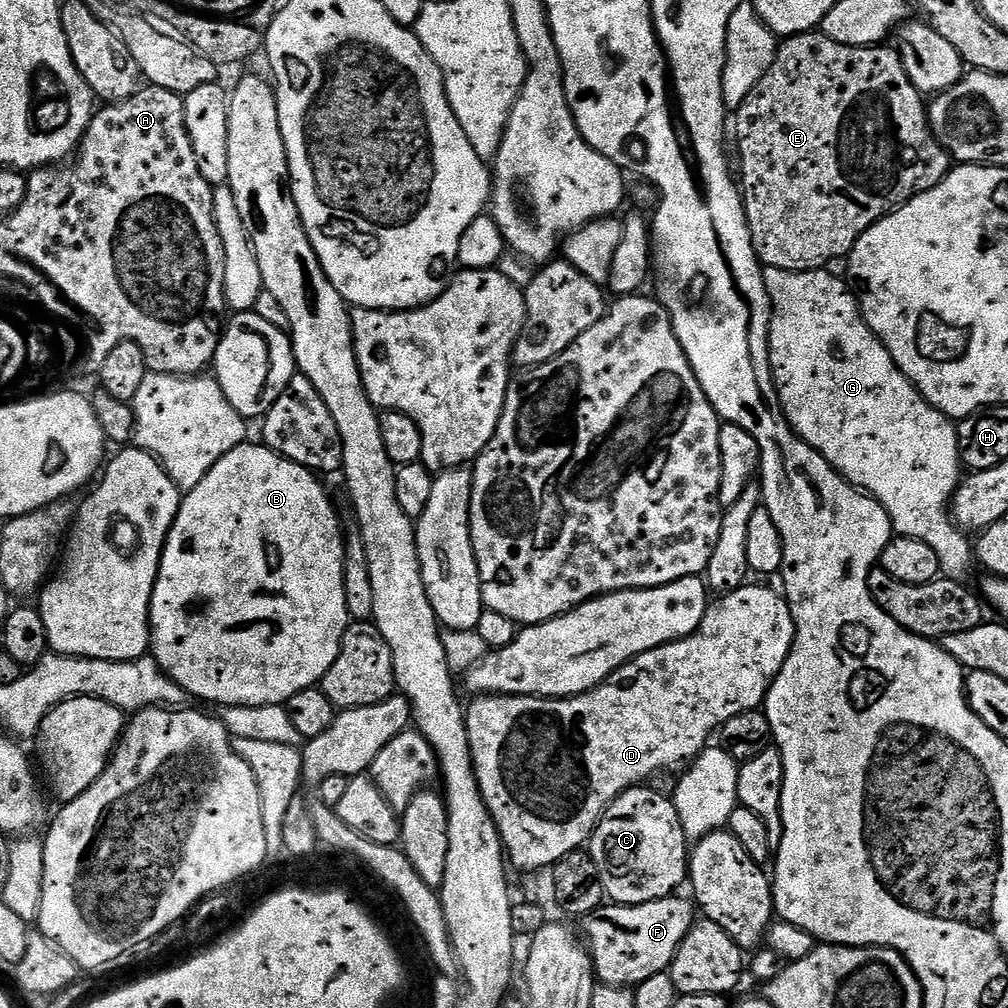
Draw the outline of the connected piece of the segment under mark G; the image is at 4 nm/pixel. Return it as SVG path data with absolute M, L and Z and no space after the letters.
M764 268L763 273L764 285L772 300L772 315L768 322L768 365L772 367L772 383L776 386L776 397L780 399L780 411L783 412L788 425L800 439L806 441L814 450L818 450L818 454L822 454L822 458L826 458L826 462L830 462L830 466L835 472L839 472L849 484L859 488L862 492L867 492L884 507L892 523L892 531L896 536L905 536L914 538L918 542L926 542L926 546L930 546L930 550L934 550L934 554L938 554L941 573L947 579L964 584L967 581L968 567L974 564L974 548L970 540L968 544L967 538L964 537L967 535L953 523L946 513L952 494L962 479L956 424L949 417L942 415L937 408L932 408L924 400L922 393L900 373L900 367L893 362L884 343L868 329L868 323L860 314L857 297L853 295L849 285L841 277L832 276L827 270L783 272L777 268Z

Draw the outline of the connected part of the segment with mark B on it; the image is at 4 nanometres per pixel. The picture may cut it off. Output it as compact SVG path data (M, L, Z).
M245 442L237 446L234 450L227 452L218 462L214 462L214 466L210 470L210 474L206 474L206 478L202 478L202 482L198 482L198 486L194 486L194 490L190 490L180 501L180 509L176 515L176 521L172 523L172 529L168 531L168 540L164 544L164 553L160 559L160 572L156 575L156 585L152 591L152 614L150 617L150 655L153 660L158 662L158 666L164 671L168 677L174 682L178 682L178 686L182 686L182 690L186 690L197 701L209 700L215 706L227 706L229 704L237 704L238 706L266 706L267 704L284 704L294 694L298 694L302 690L319 685L323 681L326 670L330 670L330 666L334 666L334 658L338 658L338 650L340 643L344 637L344 631L347 630L350 623L350 617L346 610L346 586L344 585L344 537L345 533L340 532L340 520L336 517L336 508L332 505L332 500L328 497L326 489L320 485L321 477L315 472L311 472L309 468L304 468L298 462L287 460L284 456L279 456L273 448L265 446L263 443L251 444Z

